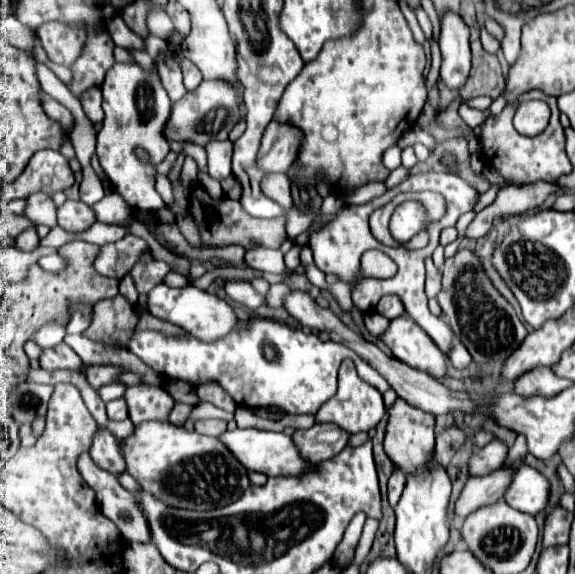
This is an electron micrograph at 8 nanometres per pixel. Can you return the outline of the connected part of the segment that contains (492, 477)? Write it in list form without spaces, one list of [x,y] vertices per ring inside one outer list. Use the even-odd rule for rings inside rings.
[[[521,456],[521,460],[513,462],[511,466],[507,468],[497,468],[495,472],[491,474],[485,474],[485,476],[471,476],[457,500],[457,516],[459,518],[465,518],[467,514],[475,512],[477,508],[481,506],[487,506],[487,504],[493,504],[497,502],[499,498],[505,496],[509,484],[511,484],[511,478],[515,474],[515,470],[525,464],[525,456]]]

